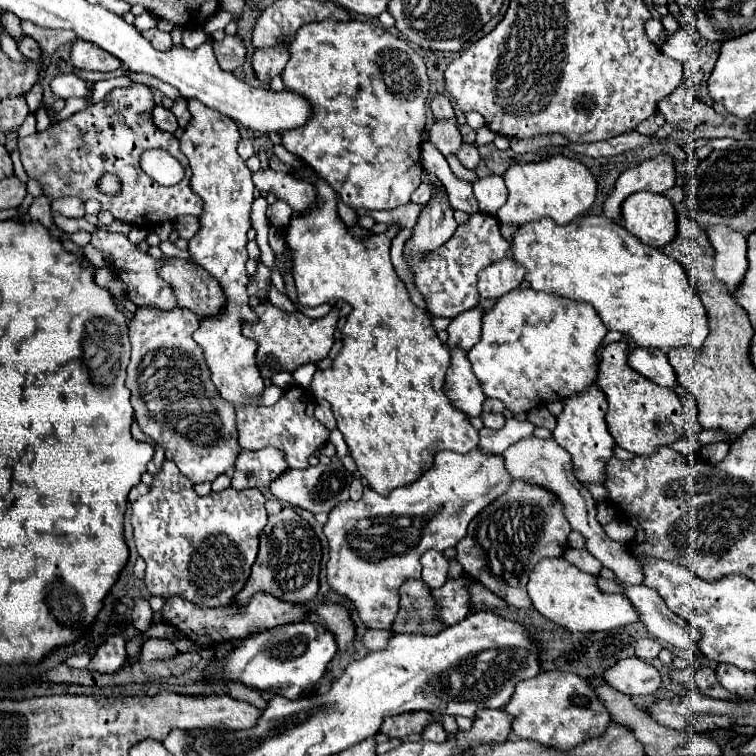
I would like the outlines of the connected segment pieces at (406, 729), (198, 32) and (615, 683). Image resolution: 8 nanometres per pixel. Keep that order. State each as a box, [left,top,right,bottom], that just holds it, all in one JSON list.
[[381,711,435,737],[183,29,205,49],[603,657,661,697]]

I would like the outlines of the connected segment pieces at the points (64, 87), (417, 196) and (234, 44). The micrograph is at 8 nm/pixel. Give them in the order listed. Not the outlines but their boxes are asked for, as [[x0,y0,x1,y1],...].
[[51,73,87,99],[411,183,433,205],[213,35,245,71]]

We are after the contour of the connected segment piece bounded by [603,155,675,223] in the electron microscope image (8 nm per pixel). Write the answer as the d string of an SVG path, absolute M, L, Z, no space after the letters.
M659 155L655 159L643 161L641 165L621 173L621 177L617 179L615 191L607 197L603 205L603 215L617 223L621 219L621 205L631 193L649 190L662 194L673 185L675 185L675 171L669 155Z

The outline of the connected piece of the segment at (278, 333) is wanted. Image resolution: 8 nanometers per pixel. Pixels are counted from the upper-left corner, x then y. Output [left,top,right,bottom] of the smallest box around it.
[243,303,341,379]

